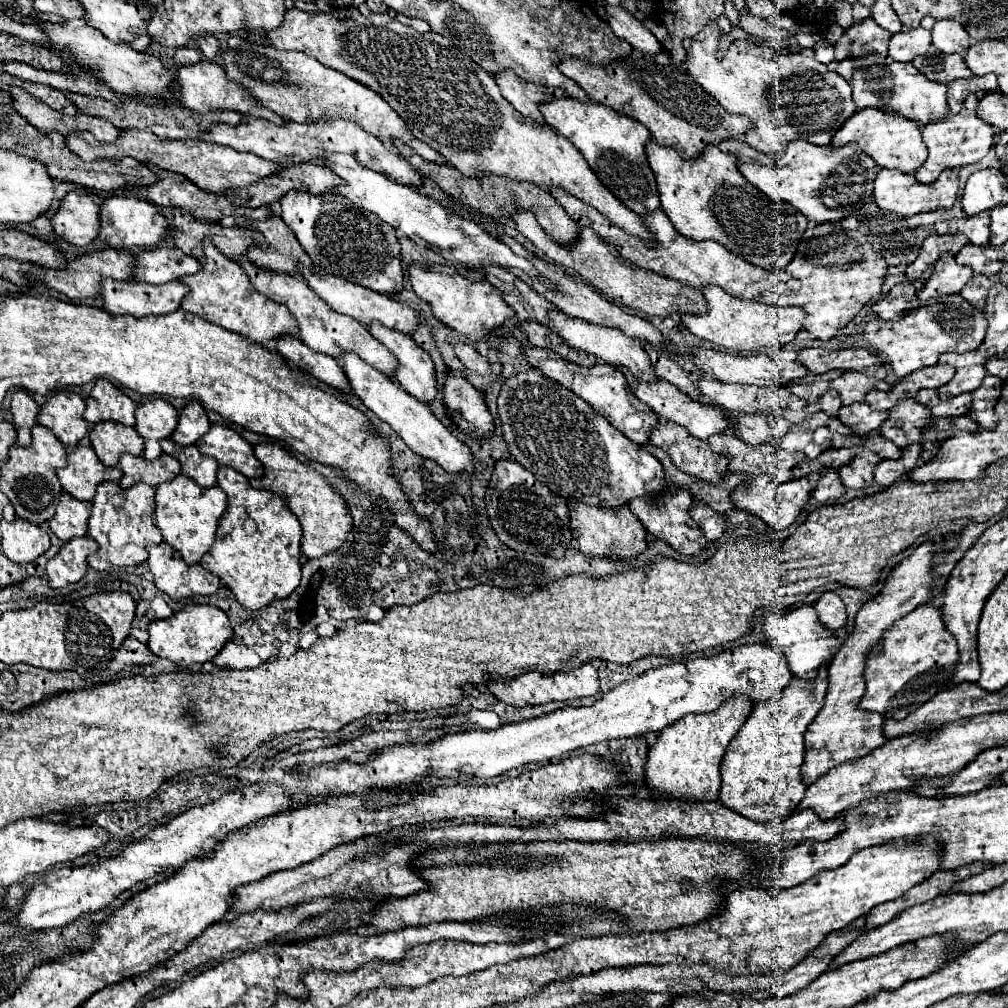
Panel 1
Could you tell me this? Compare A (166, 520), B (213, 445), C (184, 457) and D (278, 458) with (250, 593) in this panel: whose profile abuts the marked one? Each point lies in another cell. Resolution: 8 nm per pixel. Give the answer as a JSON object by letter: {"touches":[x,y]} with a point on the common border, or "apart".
{"A":{"touches":[218,520]},"B":{"touches":[236,470]},"C":{"touches":[216,474]},"D":{"touches":[288,507]}}

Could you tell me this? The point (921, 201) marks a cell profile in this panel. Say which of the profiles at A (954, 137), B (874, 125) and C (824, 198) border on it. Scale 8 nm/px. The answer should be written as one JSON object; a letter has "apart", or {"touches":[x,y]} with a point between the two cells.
{"A":{"touches":[934,180]},"B":{"touches":[896,169]},"C":{"touches":[872,183]}}

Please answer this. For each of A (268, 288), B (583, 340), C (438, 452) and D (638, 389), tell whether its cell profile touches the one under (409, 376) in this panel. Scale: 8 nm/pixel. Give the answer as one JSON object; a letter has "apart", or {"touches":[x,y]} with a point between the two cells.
{"A":{"touches":[386,349]},"B":"apart","C":{"touches":[408,391]},"D":"apart"}

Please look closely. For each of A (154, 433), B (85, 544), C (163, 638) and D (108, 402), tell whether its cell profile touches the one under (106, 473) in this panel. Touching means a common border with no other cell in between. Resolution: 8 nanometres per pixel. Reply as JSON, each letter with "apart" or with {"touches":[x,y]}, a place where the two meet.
{"A":"apart","B":"apart","C":"apart","D":"apart"}

